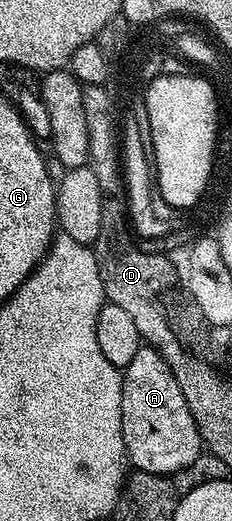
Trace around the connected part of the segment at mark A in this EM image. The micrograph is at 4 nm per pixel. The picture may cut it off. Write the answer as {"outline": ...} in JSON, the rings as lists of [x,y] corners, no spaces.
{"outline":[[[143,345],[131,357],[131,365],[123,368],[121,380],[121,428],[125,442],[125,454],[130,464],[134,463],[137,471],[146,471],[149,475],[176,476],[184,467],[190,467],[202,454],[201,434],[195,425],[195,417],[187,409],[187,401],[183,401],[183,389],[179,381],[175,381],[175,373],[167,365],[165,358],[155,347]]]}

